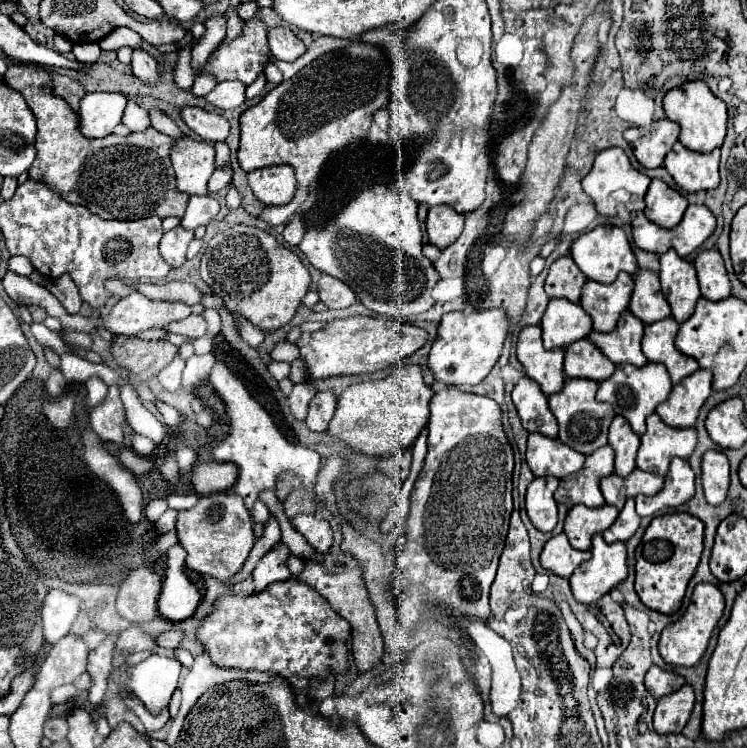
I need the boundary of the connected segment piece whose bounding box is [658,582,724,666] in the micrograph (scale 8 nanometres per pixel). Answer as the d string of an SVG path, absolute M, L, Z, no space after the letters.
M708 582L696 584L692 602L686 608L684 616L680 620L668 624L660 634L658 650L660 650L662 658L672 666L694 666L702 658L702 654L708 646L708 640L712 636L712 630L716 628L722 612L724 612L724 596L722 596L720 588L714 584L708 584Z

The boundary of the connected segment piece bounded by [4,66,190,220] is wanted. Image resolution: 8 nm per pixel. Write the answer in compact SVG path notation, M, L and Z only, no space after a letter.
M10 66L4 84L20 92L36 116L36 160L28 170L32 180L40 180L70 204L86 206L104 220L138 220L146 216L182 218L188 194L178 192L170 154L174 140L154 128L128 136L110 134L106 138L82 138L74 122L74 110L54 94L52 74L36 66Z

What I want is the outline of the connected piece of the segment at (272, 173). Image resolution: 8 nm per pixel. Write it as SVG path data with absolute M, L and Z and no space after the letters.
M288 164L252 170L248 172L248 184L254 196L266 206L288 204L298 188L294 168Z

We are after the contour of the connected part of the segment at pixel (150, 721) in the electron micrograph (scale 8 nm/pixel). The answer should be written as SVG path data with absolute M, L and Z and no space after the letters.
M132 696L132 698L126 698L124 700L126 704L128 704L128 708L142 720L142 724L146 726L146 732L154 732L154 730L160 730L166 722L168 722L168 710L164 710L162 714L158 714L158 716L154 716L154 714L150 714L144 706L142 706L142 702L138 702L138 698L136 696Z

